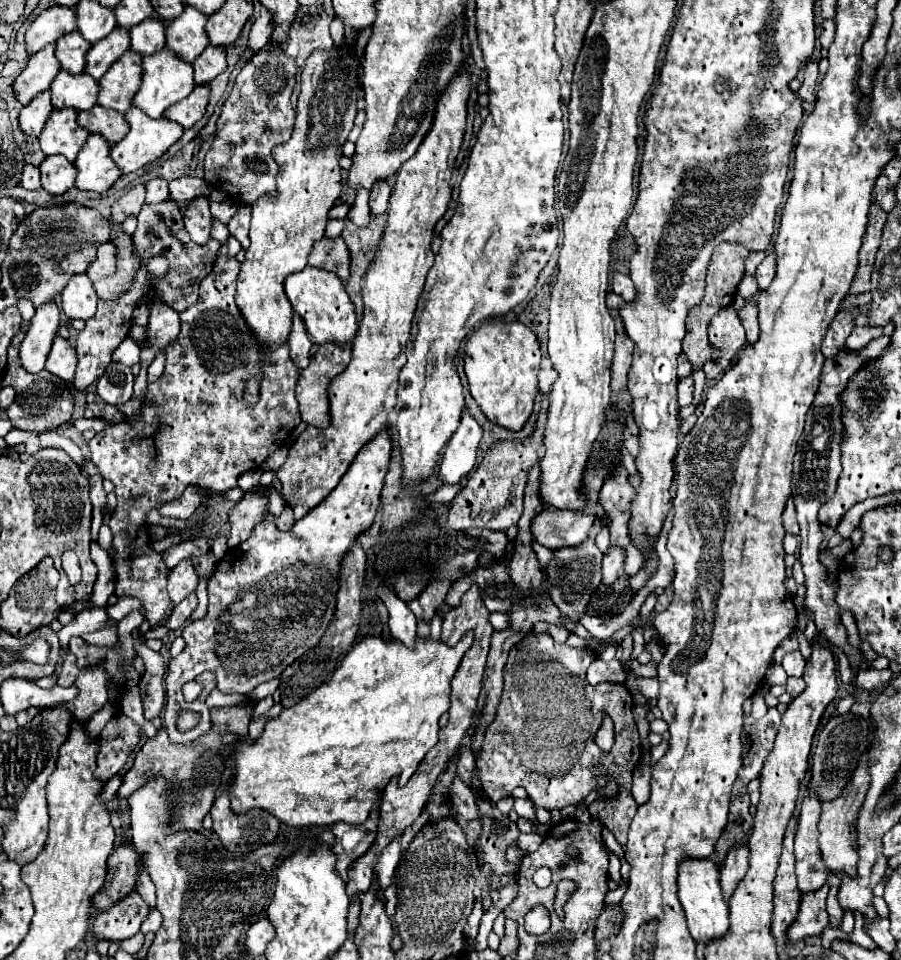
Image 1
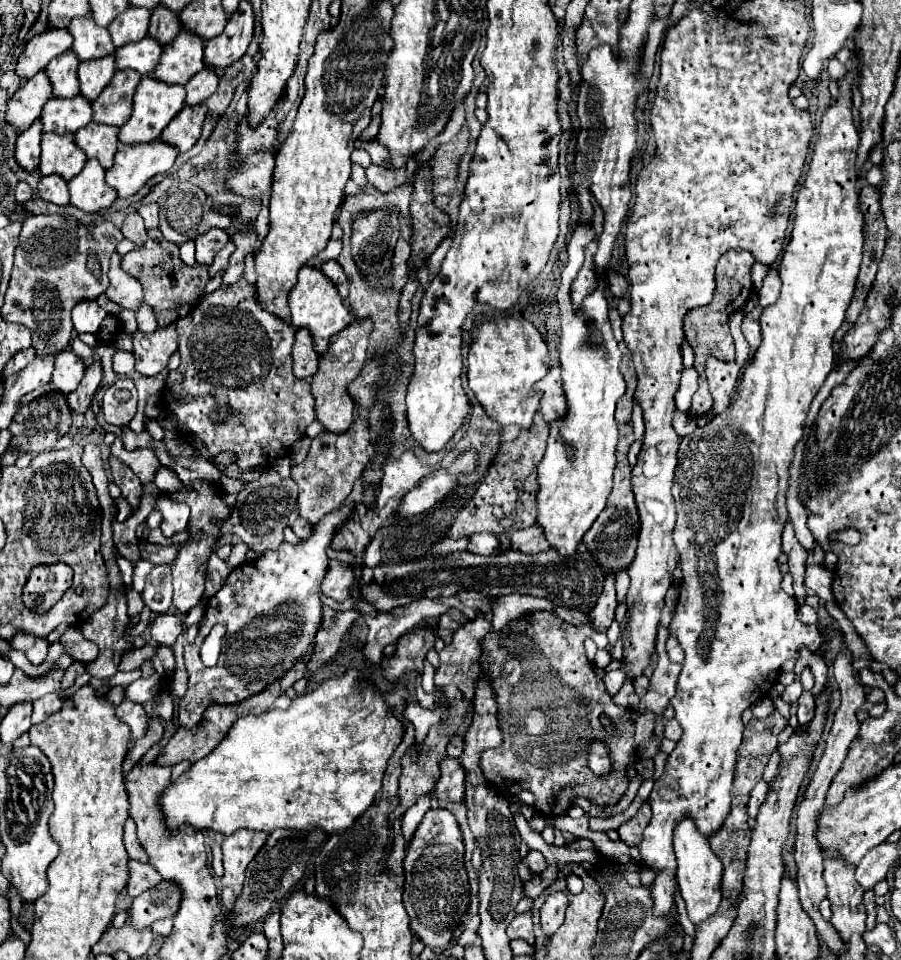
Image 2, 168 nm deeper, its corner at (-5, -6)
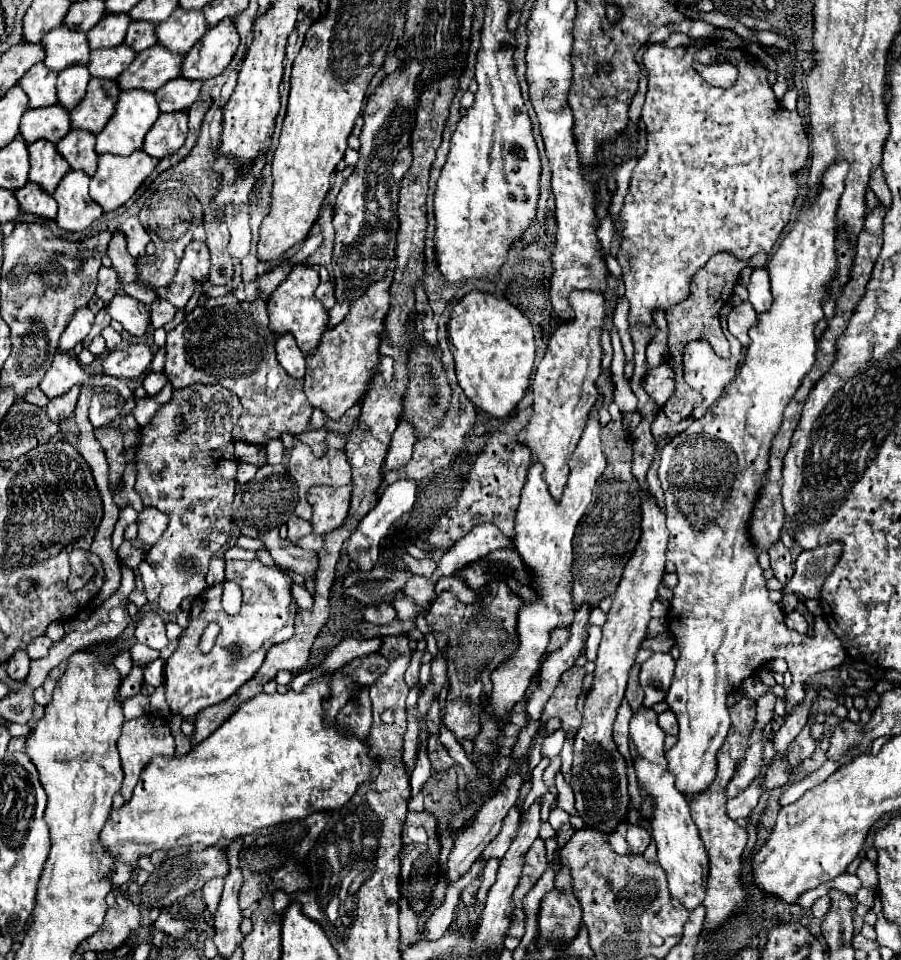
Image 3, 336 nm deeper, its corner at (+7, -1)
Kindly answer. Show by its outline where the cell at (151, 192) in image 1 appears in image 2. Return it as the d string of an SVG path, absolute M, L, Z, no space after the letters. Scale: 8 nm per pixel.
M147 203L139 207L141 217L145 219L145 227L147 229L155 229L159 227L159 203Z

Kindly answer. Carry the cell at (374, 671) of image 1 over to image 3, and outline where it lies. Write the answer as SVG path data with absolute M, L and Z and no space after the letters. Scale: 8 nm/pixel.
M313 680L311 684L307 684L301 692L293 692L289 690L287 694L257 694L255 698L243 702L243 706L239 706L239 710L223 724L219 726L219 730L215 730L215 734L211 734L209 738L205 738L203 742L199 742L189 754L185 756L173 756L173 758L165 758L165 756L155 756L151 758L151 762L143 768L141 772L141 778L133 790L133 796L129 802L125 802L121 808L115 808L109 816L109 820L105 822L101 834L99 834L99 840L105 848L105 852L115 860L115 874L111 876L113 884L121 886L121 884L127 884L131 882L131 876L133 872L137 870L137 864L139 864L139 858L141 856L151 856L155 850L173 850L173 848L179 848L179 846L215 846L219 842L233 842L235 838L241 838L241 836L247 836L263 826L273 826L273 824L279 824L279 822L287 822L287 820L301 820L301 818L307 818L309 814L313 814L315 810L335 810L339 806L343 806L345 802L349 802L355 794L355 790L367 782L367 778L371 778L371 774L375 774L375 762L371 762L371 756L367 754L369 750L369 744L367 742L361 742L359 738L355 736L343 736L339 734L337 730L337 724L333 726L327 726L323 722L323 698L329 696L329 684L325 680Z

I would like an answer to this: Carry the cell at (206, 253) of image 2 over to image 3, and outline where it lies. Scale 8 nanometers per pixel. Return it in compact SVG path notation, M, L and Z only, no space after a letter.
M191 242L185 248L175 278L167 286L167 300L175 306L185 306L195 288L207 280L209 274L209 250L203 242Z

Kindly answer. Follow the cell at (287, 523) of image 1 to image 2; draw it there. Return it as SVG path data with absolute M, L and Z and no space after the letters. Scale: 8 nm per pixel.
M297 517L297 521L293 523L291 529L293 529L293 533L295 533L299 539L307 539L307 537L311 535L311 527L313 527L313 525L307 523L303 517Z

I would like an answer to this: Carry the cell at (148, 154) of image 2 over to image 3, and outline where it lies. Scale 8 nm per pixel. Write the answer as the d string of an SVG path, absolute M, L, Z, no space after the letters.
M143 150L131 154L131 158L111 158L111 154L103 154L103 158L99 158L99 168L91 178L89 196L103 212L113 212L135 194L157 162L157 158L143 154Z

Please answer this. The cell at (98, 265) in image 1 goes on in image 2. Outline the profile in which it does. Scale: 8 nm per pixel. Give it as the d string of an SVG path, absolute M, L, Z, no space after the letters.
M117 251L111 255L109 287L105 293L111 301L115 301L123 309L131 309L131 311L135 311L139 307L139 303L143 301L141 283L121 269L121 255Z

